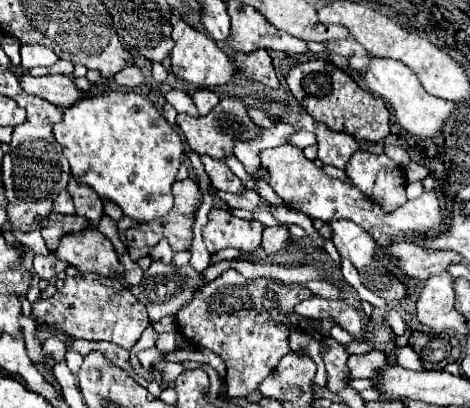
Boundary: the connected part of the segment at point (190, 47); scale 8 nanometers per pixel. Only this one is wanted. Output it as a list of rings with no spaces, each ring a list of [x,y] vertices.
[[[172,16],[170,22],[174,28],[172,38],[176,42],[172,48],[170,60],[172,60],[172,74],[178,80],[184,80],[196,88],[214,88],[214,86],[228,84],[234,78],[234,74],[236,74],[234,64],[228,60],[228,56],[216,46],[216,42],[208,34],[196,32],[196,28],[186,24],[180,16]]]

